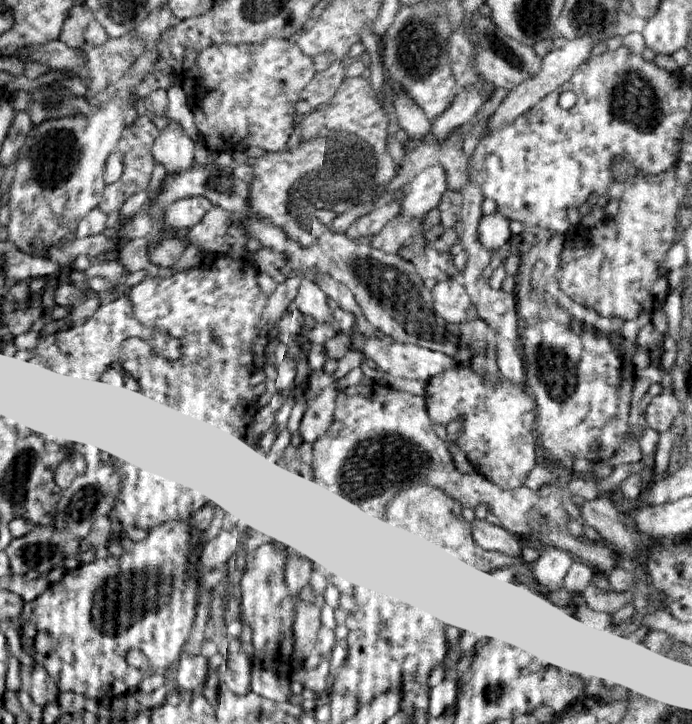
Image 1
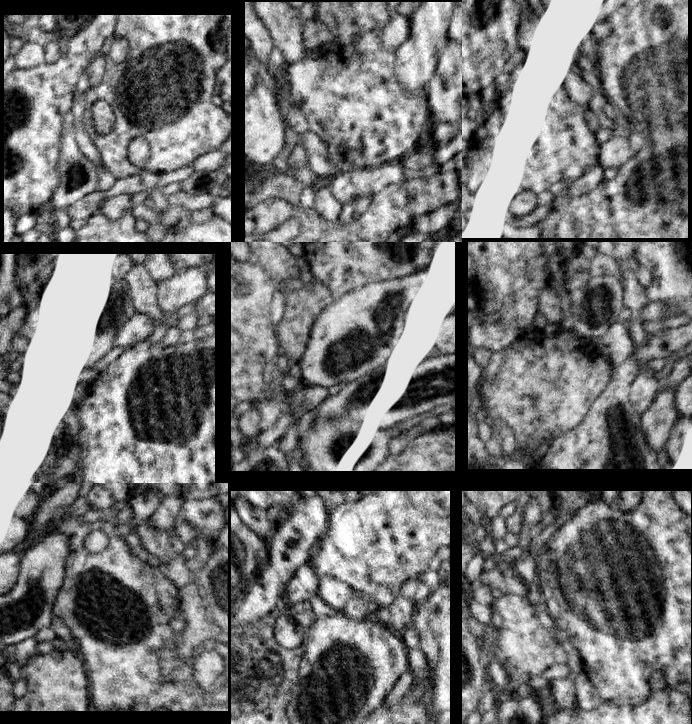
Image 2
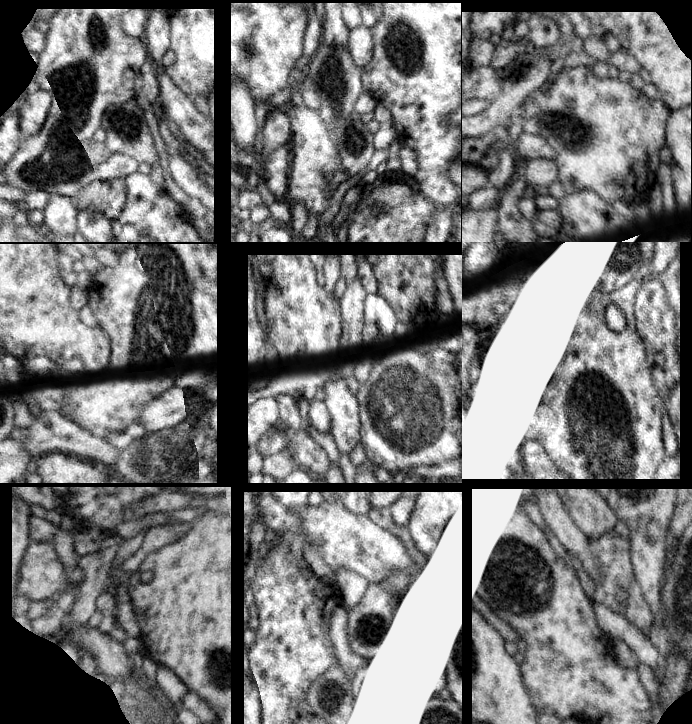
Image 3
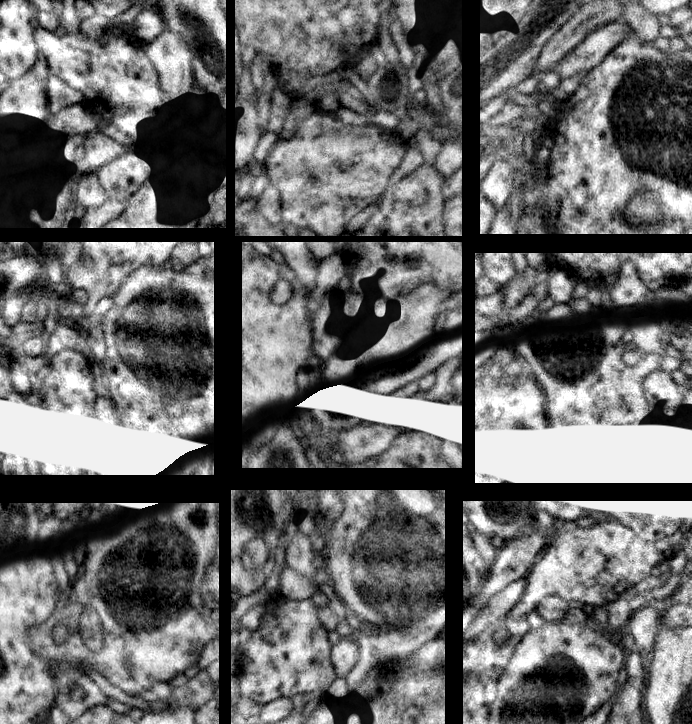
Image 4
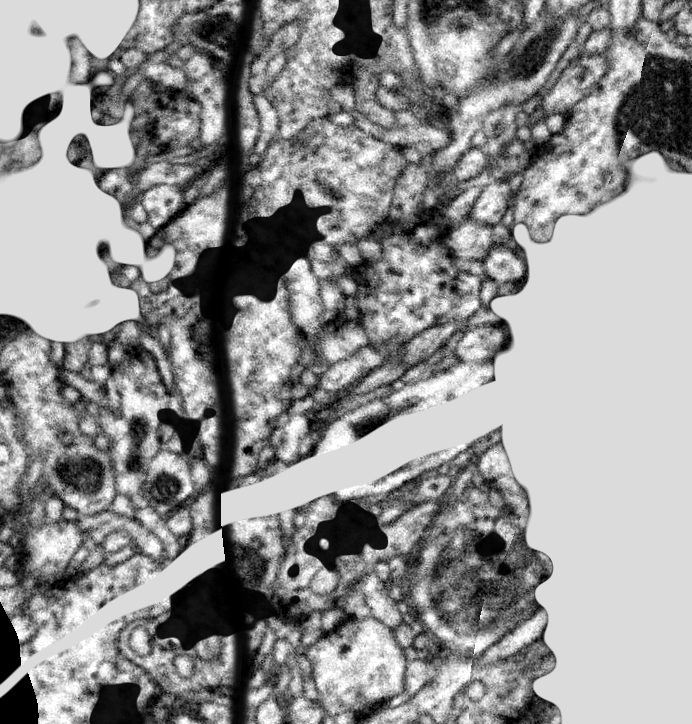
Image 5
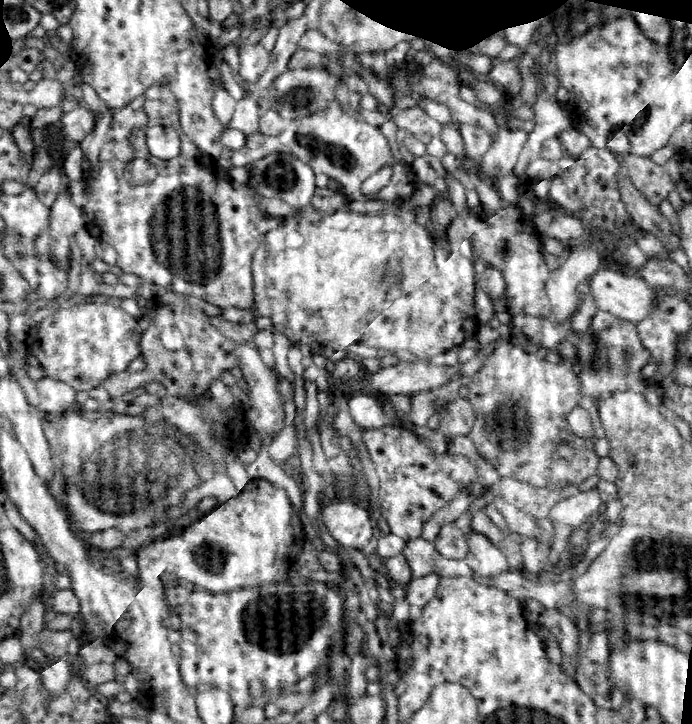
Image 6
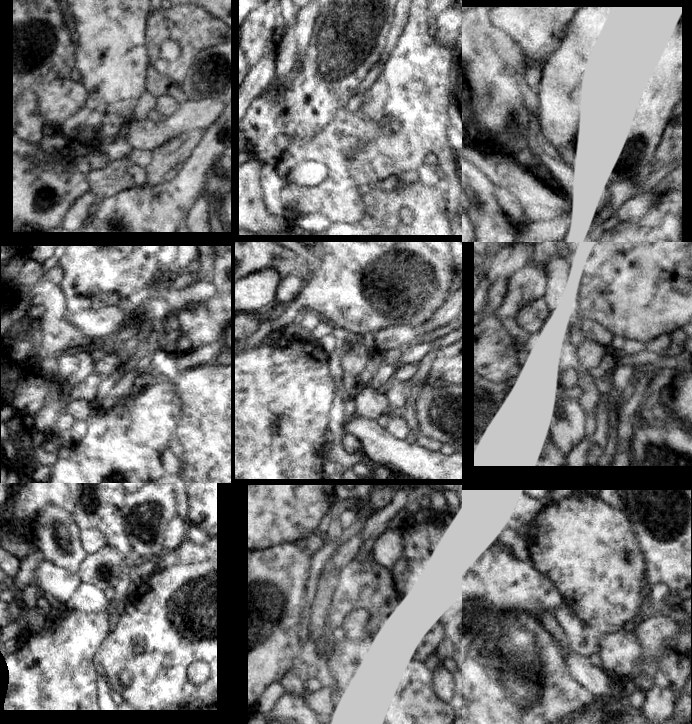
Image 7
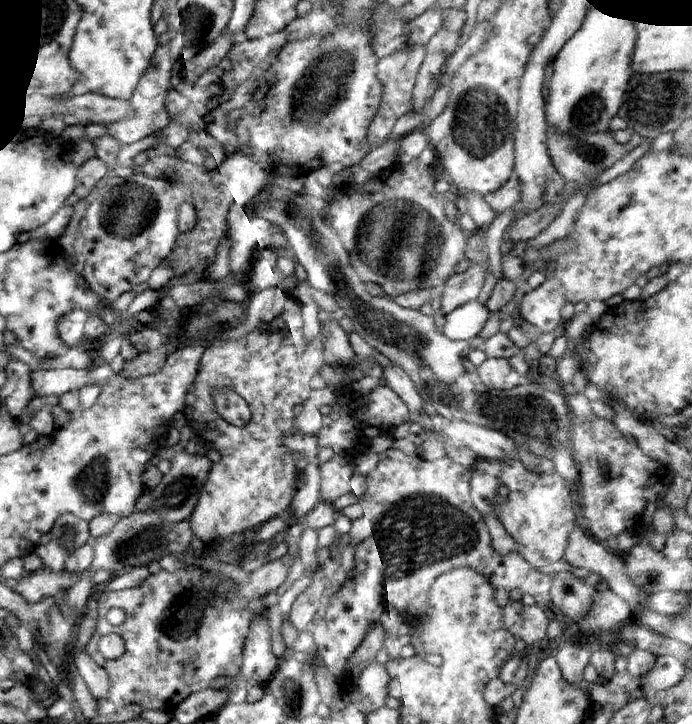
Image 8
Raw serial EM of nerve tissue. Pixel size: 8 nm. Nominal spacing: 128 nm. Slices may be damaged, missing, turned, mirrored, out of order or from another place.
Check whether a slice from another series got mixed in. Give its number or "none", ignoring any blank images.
none

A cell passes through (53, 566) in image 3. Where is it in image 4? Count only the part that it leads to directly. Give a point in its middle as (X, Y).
(661, 389)

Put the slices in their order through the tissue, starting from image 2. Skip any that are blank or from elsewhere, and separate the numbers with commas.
2, 4, 5, 6, 7, 1, 8, 3

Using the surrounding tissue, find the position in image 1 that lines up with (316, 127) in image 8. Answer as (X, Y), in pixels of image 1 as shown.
(248, 112)

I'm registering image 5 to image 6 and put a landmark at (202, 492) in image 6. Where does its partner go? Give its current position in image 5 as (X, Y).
(485, 520)

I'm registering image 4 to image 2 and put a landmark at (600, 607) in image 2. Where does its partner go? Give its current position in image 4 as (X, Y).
(147, 364)

